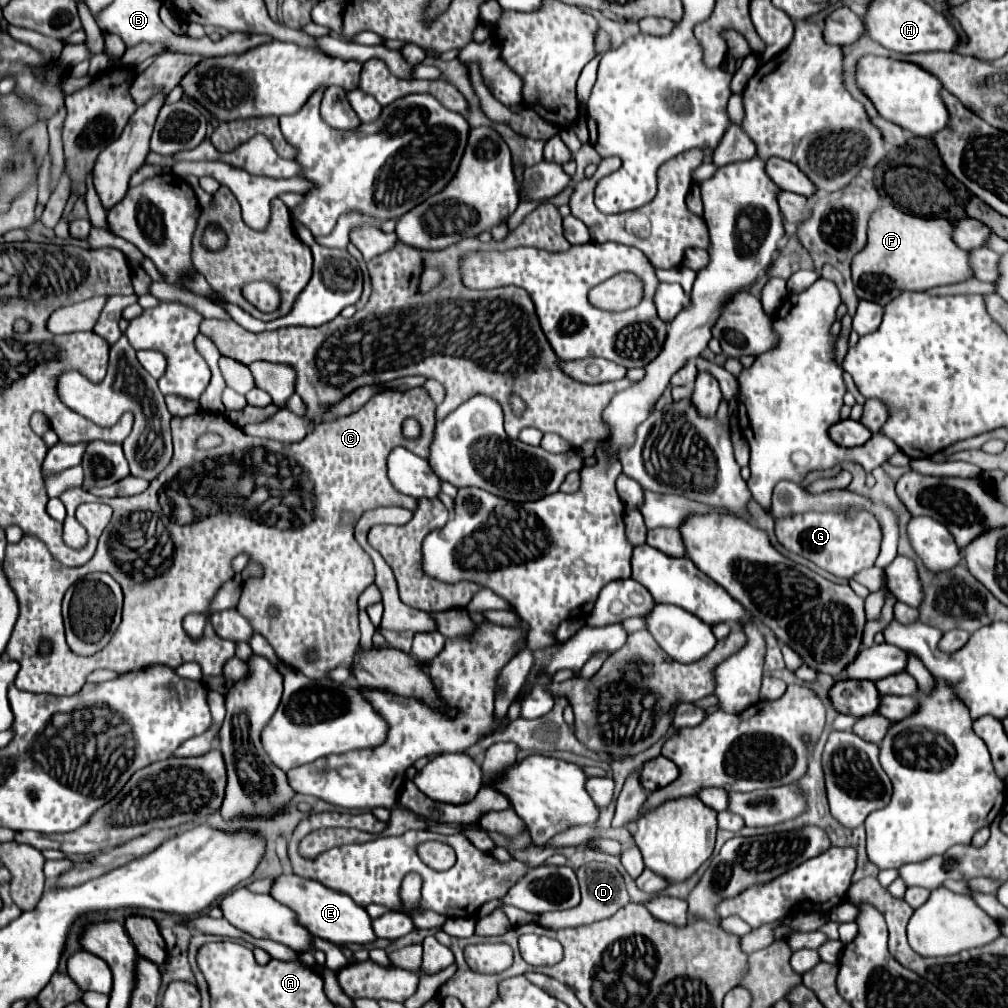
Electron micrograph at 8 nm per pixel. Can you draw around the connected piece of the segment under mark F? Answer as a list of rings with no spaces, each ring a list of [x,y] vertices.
[[[895,206],[877,208],[869,218],[867,246],[851,262],[855,294],[885,306],[905,290],[923,292],[971,278],[967,252],[953,242],[951,230],[953,226],[943,218],[919,218]]]

